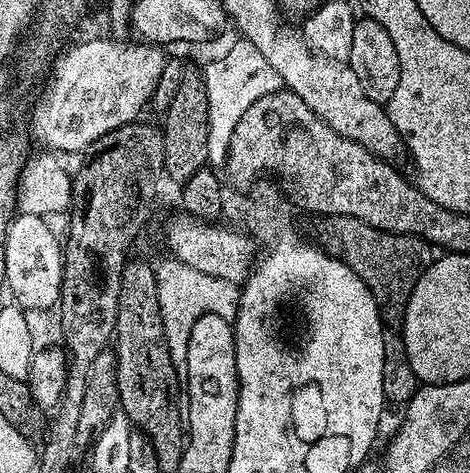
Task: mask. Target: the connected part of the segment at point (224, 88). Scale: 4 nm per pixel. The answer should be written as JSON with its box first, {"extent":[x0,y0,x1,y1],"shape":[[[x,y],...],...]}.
{"extent":[202,39,283,167],"shape":[[[238,39],[223,57],[208,62],[202,77],[208,95],[209,164],[218,167],[226,160],[229,140],[244,111],[258,99],[281,90],[283,84],[280,75],[272,68],[272,63],[268,63],[268,59],[256,51],[254,44],[245,39]]]}

